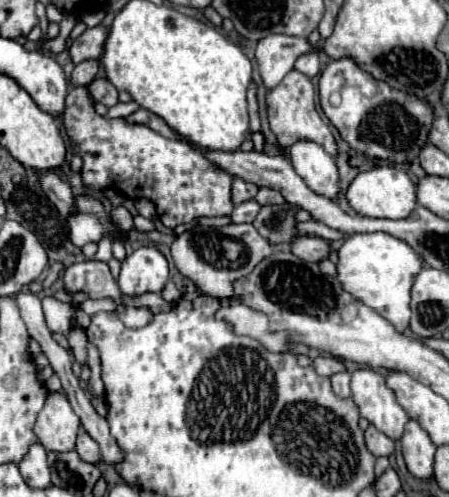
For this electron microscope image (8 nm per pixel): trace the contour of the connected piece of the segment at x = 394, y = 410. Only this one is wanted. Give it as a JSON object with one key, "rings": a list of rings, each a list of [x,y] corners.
{"rings":[[[357,369],[351,373],[351,393],[361,417],[383,431],[393,441],[403,437],[403,429],[409,421],[407,413],[397,405],[393,391],[387,389],[381,373],[371,369]]]}

